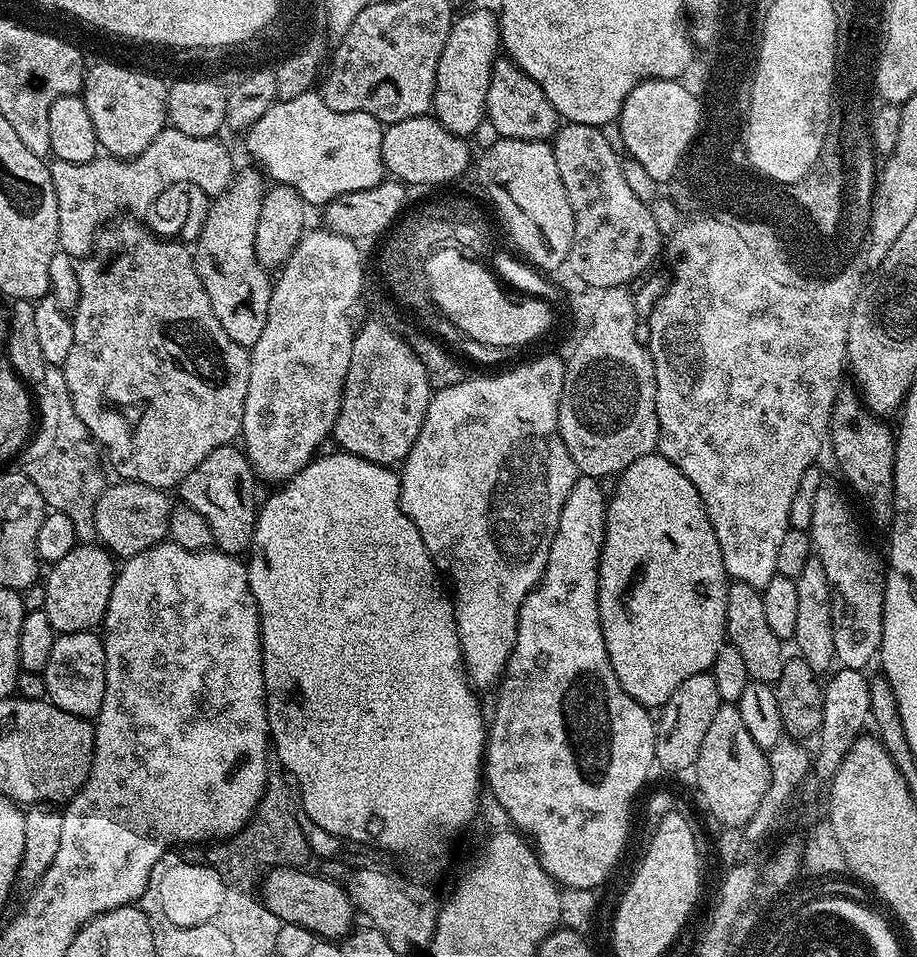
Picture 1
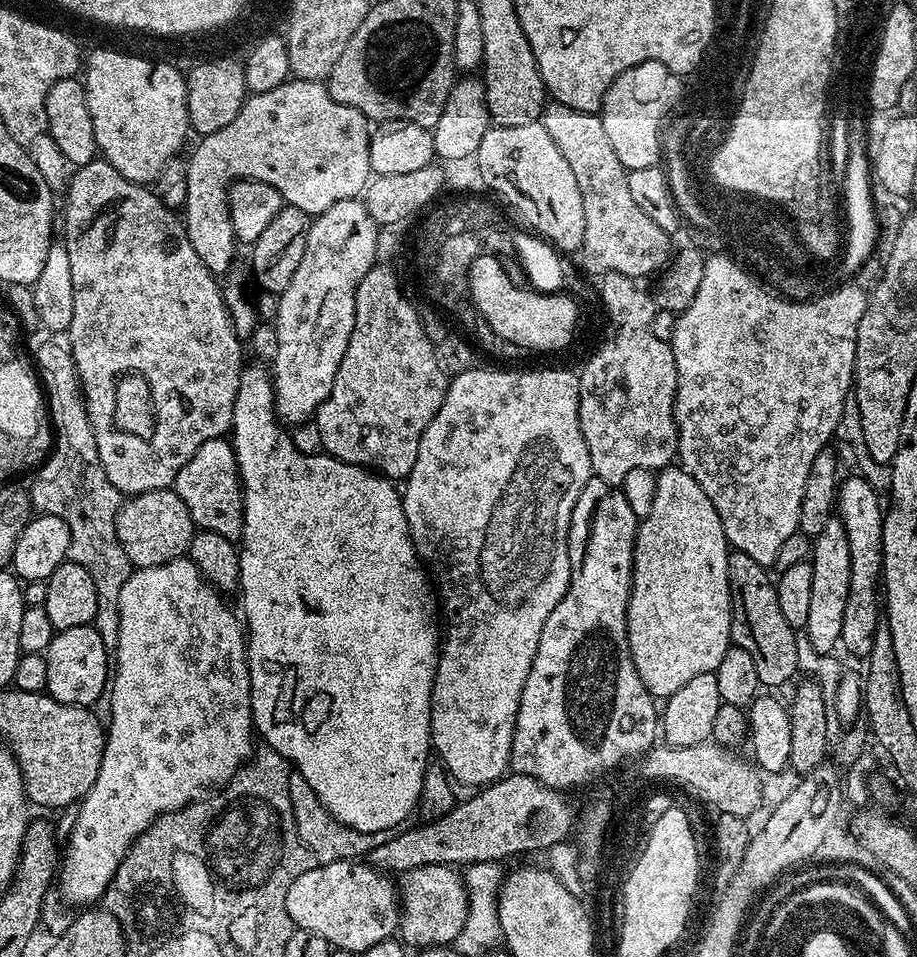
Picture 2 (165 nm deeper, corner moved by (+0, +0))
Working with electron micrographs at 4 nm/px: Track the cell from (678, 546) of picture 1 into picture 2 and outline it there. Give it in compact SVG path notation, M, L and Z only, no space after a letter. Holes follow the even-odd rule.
M669 466L659 469L655 473L656 485L652 488L652 505L648 513L643 513L636 530L636 541L634 542L634 562L632 563L632 589L628 599L628 645L634 666L638 670L638 678L642 678L644 689L652 693L653 697L666 698L686 686L690 678L698 674L715 672L718 662L722 662L722 654L732 644L732 591L728 585L728 554L730 545L726 534L722 530L722 518L718 518L718 510L714 510L714 502L706 498L706 490L694 482L694 478L685 468Z

